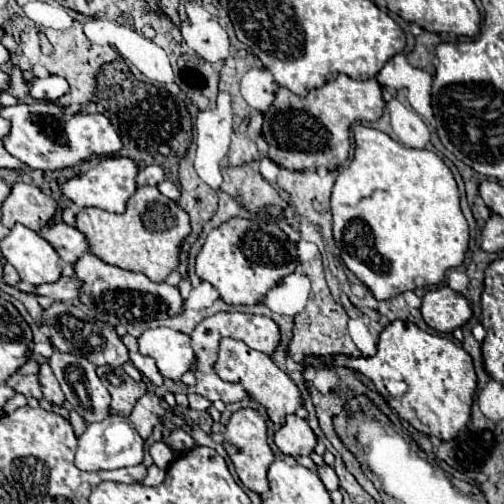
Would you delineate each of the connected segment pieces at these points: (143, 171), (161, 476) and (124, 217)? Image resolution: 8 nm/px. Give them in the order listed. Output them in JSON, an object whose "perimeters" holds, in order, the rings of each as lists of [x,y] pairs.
{"perimeters":[[[[147,165],[141,167],[137,173],[137,185],[157,185],[159,181],[165,179],[165,173],[161,167],[157,165]]],[[[152,465],[147,469],[146,478],[141,482],[147,486],[160,485],[165,479],[166,472],[164,470],[159,469],[156,465]]],[[[139,187],[127,201],[125,213],[109,213],[97,207],[85,207],[75,215],[75,227],[85,235],[89,249],[101,261],[143,273],[155,283],[177,267],[179,245],[189,235],[189,215],[169,197],[161,195],[157,187]]]]}

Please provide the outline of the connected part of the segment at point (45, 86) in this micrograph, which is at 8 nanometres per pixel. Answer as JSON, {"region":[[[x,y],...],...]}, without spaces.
{"region":[[[49,75],[45,79],[35,79],[29,85],[31,97],[41,99],[41,101],[57,101],[67,91],[69,91],[67,81],[63,77],[57,77],[57,75]]]}

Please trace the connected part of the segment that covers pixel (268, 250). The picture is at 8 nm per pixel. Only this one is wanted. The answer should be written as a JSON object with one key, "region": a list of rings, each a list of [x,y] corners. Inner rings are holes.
{"region":[[[231,219],[207,235],[195,259],[195,273],[201,281],[211,283],[225,303],[257,305],[269,289],[273,289],[295,269],[295,261],[299,261],[295,243],[289,241],[289,237],[277,225],[271,225],[263,219]]]}

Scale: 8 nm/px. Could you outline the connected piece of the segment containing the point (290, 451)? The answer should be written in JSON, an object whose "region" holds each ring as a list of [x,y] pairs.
{"region":[[[287,415],[281,429],[275,433],[275,445],[285,455],[309,455],[315,449],[315,433],[305,419],[297,415]]]}

